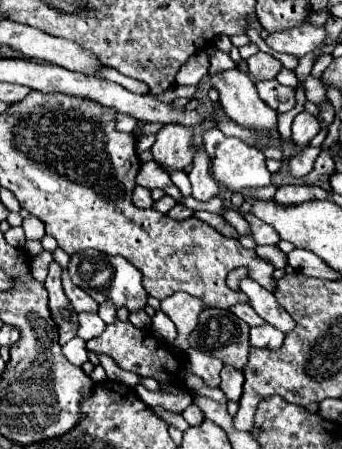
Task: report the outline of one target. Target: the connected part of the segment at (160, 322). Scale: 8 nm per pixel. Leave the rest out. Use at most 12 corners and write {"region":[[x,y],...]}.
{"region":[[161,311],[151,329],[167,343],[177,337],[175,323]]}

